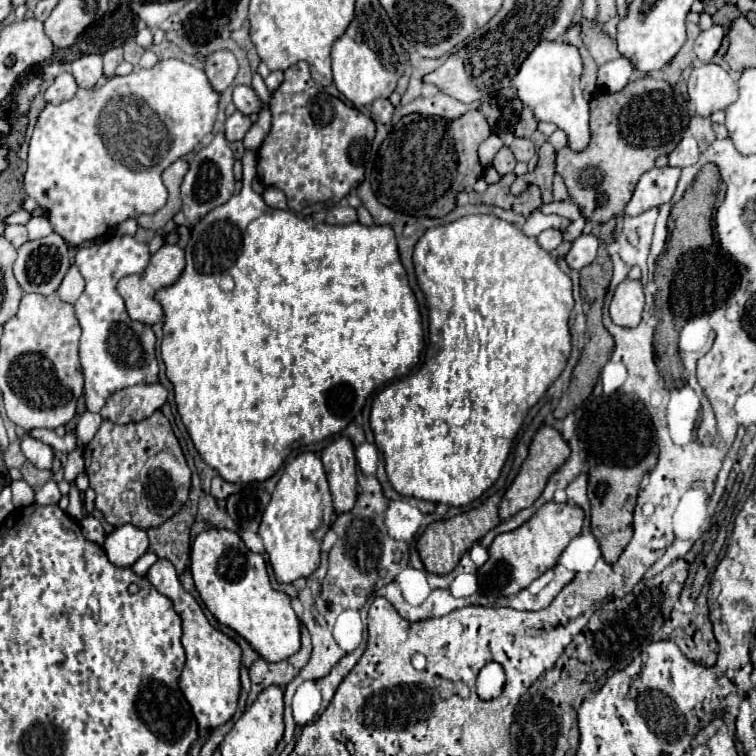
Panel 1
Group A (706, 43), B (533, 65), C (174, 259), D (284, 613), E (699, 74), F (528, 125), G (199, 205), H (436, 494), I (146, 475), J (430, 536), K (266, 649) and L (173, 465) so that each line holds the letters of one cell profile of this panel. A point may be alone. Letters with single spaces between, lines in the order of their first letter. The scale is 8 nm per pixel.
A
B
C
D K
E
F
G
H
I L
J

